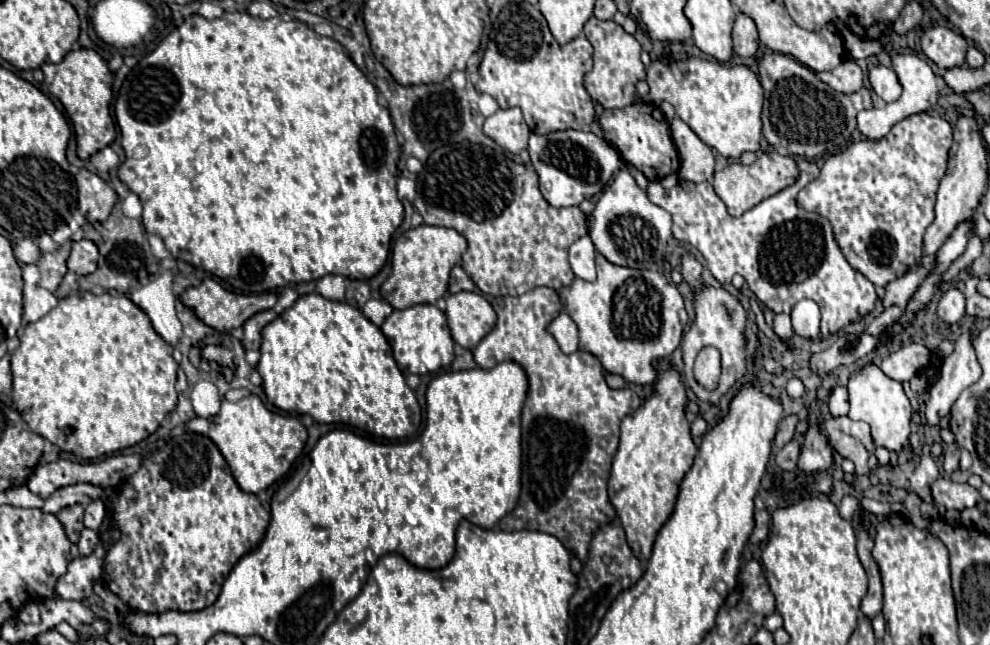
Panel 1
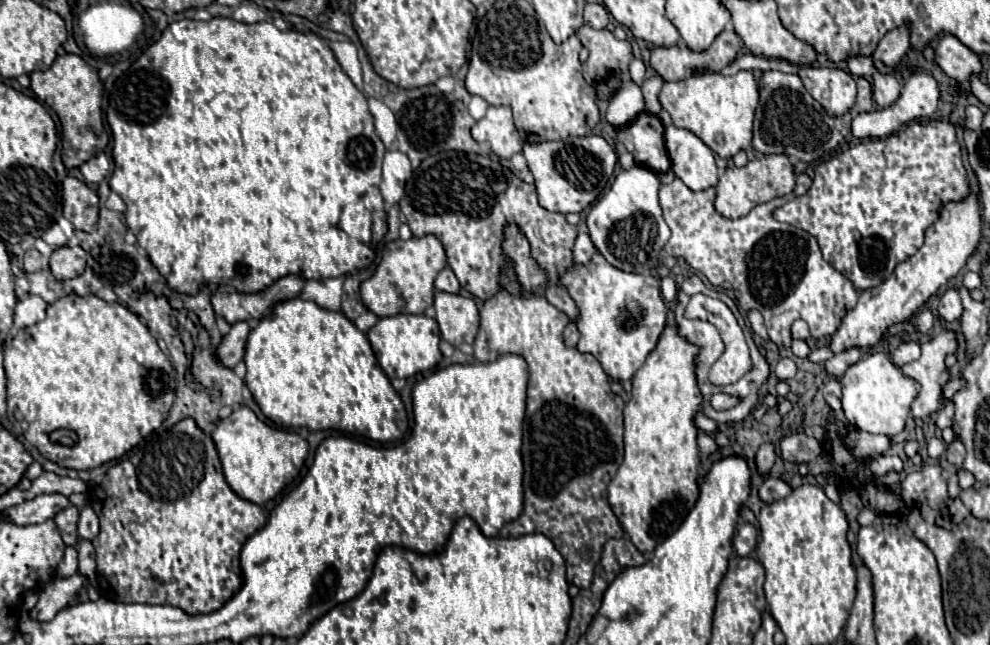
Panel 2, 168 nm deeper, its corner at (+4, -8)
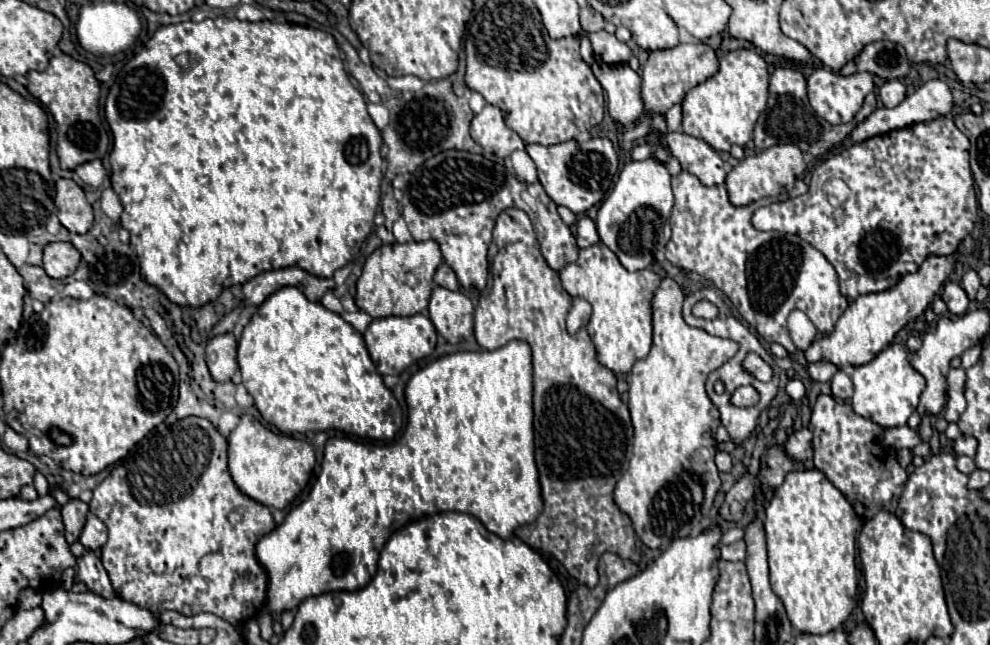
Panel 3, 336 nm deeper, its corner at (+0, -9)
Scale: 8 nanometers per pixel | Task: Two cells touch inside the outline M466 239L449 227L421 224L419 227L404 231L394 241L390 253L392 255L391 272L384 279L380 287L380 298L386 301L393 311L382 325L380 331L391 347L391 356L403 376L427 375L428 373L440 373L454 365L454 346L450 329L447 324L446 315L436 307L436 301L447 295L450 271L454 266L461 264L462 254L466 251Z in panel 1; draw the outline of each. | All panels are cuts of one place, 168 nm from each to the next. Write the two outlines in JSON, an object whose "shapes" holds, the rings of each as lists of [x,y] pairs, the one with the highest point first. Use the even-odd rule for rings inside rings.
{"shapes":[[[[421,224],[404,231],[391,246],[392,273],[380,287],[380,298],[393,310],[416,304],[436,304],[438,299],[447,295],[450,271],[461,264],[466,246],[466,239],[449,227]]],[[[416,304],[407,309],[393,310],[380,331],[391,347],[391,356],[403,376],[440,373],[454,365],[454,346],[446,315],[436,304]]]]}

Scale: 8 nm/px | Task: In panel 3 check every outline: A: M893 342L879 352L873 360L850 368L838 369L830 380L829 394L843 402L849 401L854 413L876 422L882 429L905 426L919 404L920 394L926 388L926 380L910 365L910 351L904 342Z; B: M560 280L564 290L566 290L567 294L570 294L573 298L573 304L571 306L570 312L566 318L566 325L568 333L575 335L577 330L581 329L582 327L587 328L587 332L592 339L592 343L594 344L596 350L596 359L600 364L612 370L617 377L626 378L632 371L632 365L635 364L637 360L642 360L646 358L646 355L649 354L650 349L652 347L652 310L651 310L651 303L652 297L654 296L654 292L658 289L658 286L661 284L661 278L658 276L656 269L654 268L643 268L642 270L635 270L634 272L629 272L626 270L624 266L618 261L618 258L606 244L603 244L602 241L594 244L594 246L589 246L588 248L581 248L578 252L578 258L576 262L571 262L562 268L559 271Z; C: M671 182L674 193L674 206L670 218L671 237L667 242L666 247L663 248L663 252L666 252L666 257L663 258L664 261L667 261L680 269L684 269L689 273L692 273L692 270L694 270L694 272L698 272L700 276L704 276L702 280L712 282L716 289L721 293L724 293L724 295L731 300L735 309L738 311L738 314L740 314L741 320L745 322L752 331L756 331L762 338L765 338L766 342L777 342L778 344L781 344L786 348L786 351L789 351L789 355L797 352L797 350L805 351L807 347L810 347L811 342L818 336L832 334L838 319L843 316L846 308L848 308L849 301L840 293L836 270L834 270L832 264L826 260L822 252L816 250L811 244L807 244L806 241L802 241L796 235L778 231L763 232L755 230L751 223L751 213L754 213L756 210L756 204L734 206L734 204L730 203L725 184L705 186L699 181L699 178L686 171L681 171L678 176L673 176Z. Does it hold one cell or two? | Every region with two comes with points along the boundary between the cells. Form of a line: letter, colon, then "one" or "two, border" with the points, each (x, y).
A: two, border (850, 370), (849, 374), (853, 386), (850, 401)
B: two, border (573, 299), (581, 297), (590, 305), (591, 313), (585, 326)
C: two, border (818, 335), (813, 323), (799, 309), (794, 309), (786, 319), (786, 327), (797, 349)

